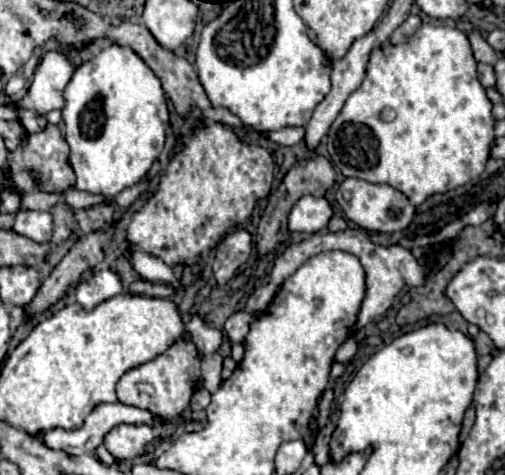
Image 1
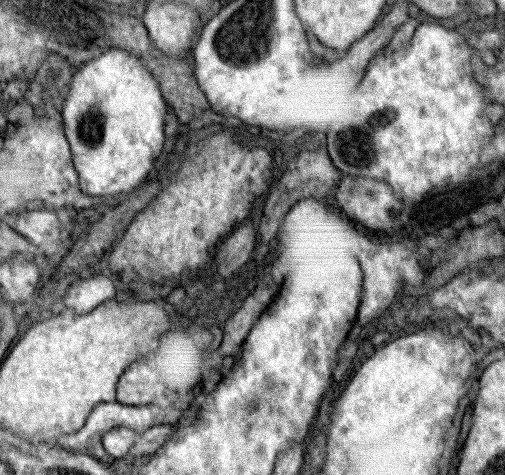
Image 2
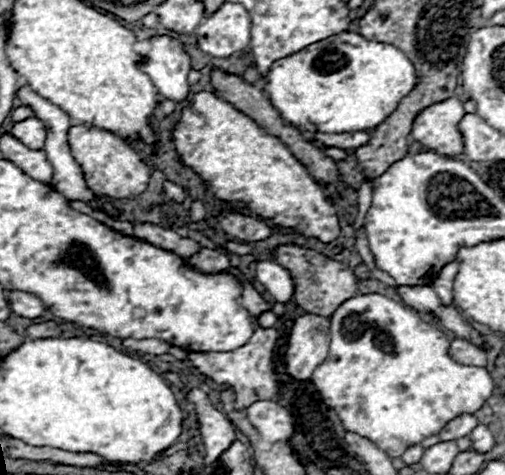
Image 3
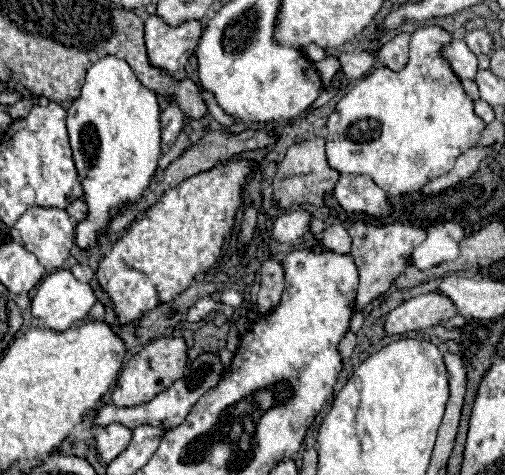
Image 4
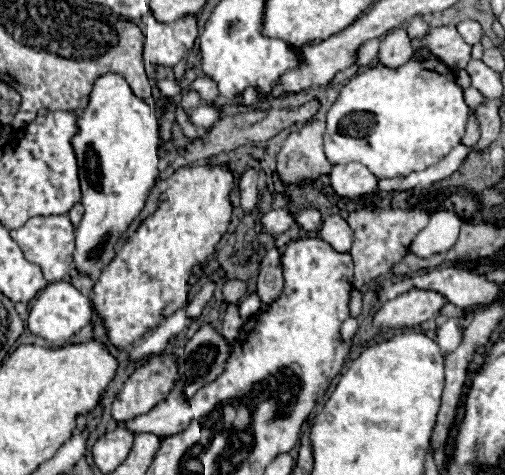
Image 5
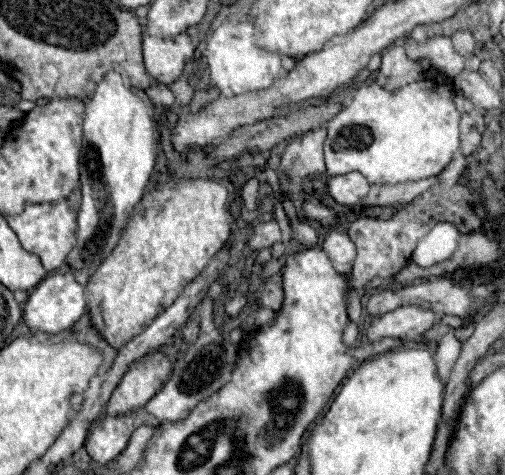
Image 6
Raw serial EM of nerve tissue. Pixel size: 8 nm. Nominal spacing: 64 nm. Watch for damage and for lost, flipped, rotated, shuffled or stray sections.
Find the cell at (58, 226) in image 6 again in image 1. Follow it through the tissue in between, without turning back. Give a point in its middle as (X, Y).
(38, 226)

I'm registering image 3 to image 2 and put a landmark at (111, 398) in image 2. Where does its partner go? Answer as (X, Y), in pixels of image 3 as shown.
(73, 122)

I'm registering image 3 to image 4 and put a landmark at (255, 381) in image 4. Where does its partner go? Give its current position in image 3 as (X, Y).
(111, 261)

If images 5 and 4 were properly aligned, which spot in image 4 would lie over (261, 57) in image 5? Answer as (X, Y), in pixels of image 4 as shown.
(262, 67)

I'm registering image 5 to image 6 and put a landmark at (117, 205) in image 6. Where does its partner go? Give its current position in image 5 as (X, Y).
(118, 215)

